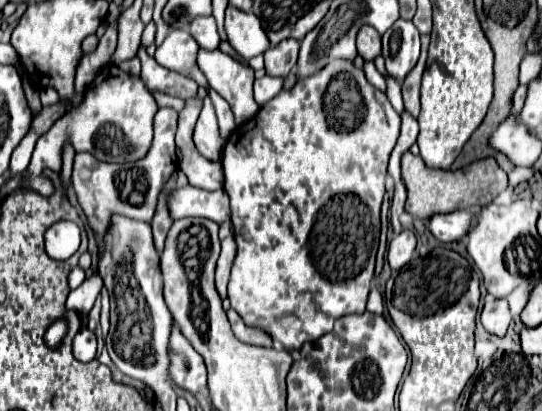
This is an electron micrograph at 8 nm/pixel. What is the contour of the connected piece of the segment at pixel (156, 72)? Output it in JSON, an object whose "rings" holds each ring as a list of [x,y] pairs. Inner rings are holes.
{"rings":[[[141,45],[137,51],[137,57],[141,59],[143,71],[141,79],[149,91],[163,91],[167,95],[179,97],[179,99],[189,99],[197,95],[197,83],[189,77],[183,77],[181,73],[173,73],[169,69],[163,69],[153,57],[145,53],[145,47]]]}

